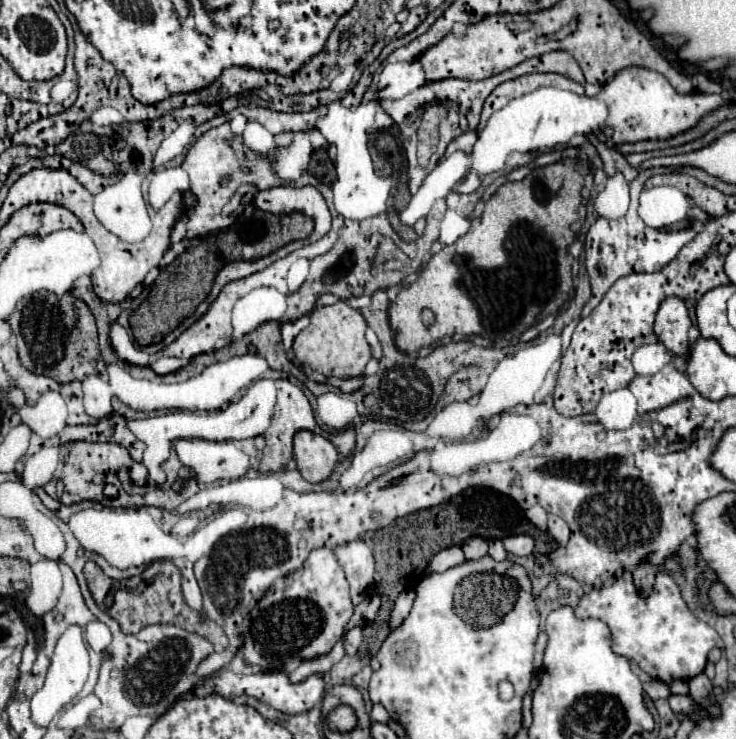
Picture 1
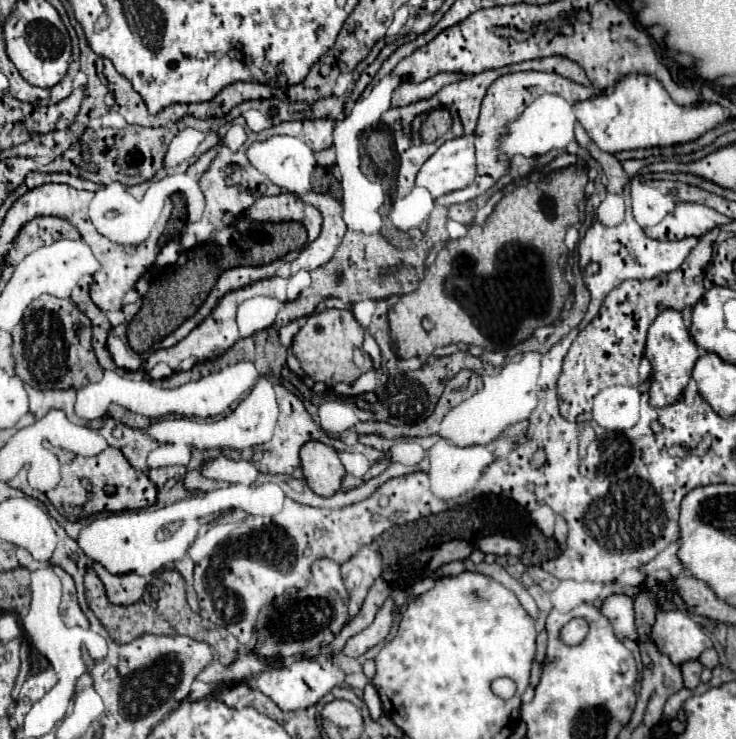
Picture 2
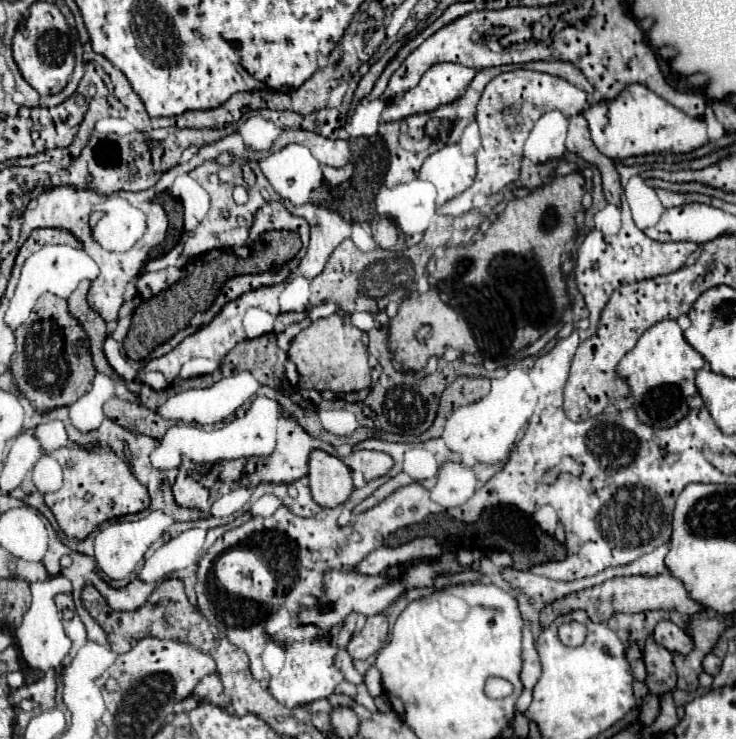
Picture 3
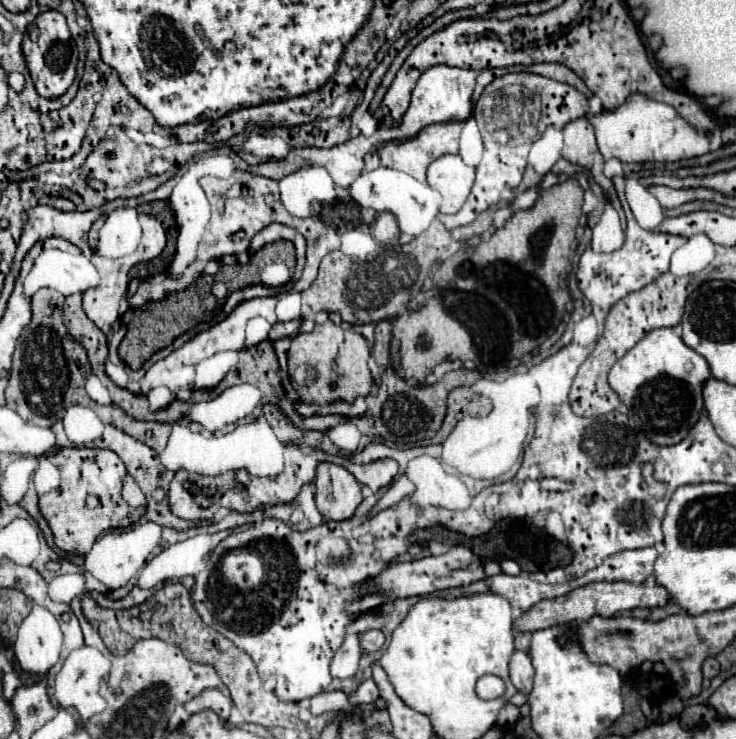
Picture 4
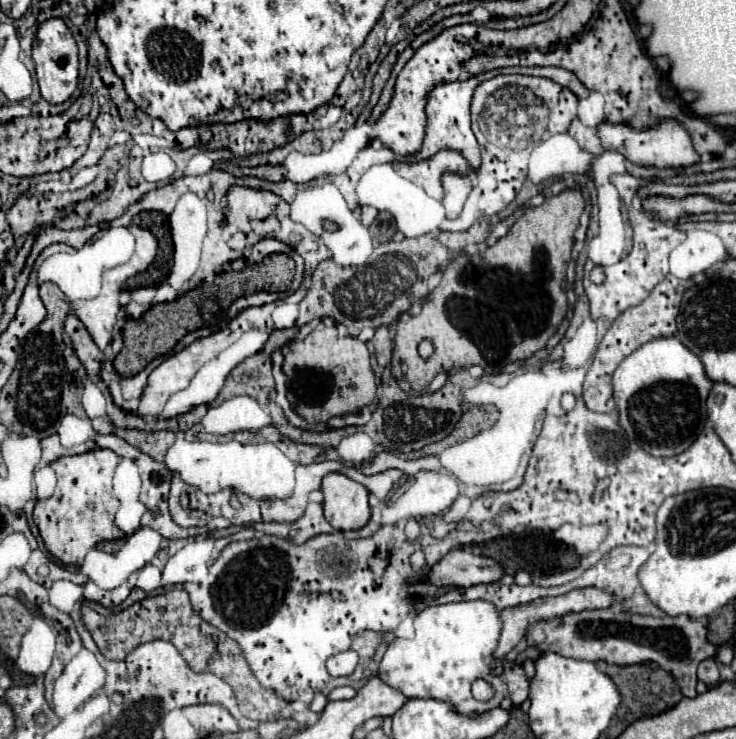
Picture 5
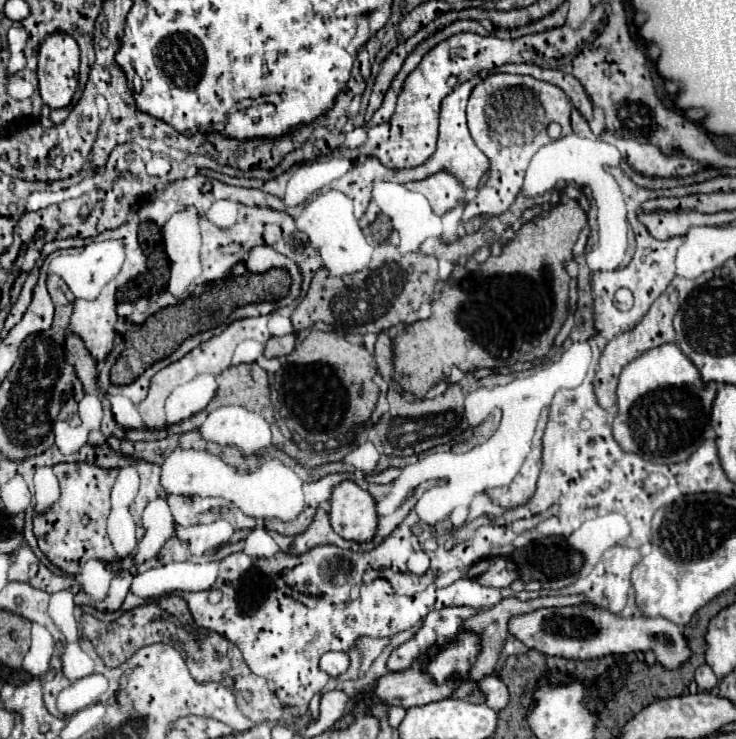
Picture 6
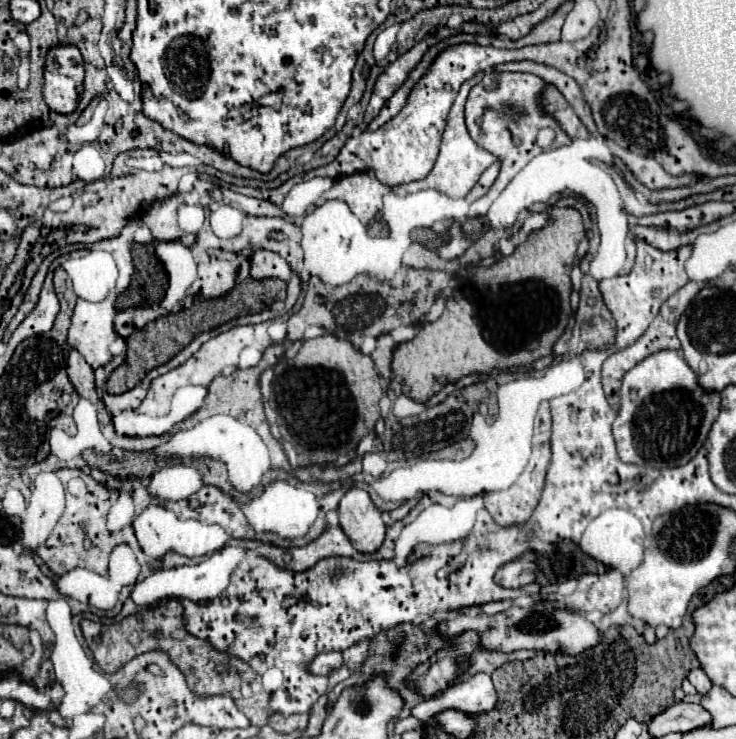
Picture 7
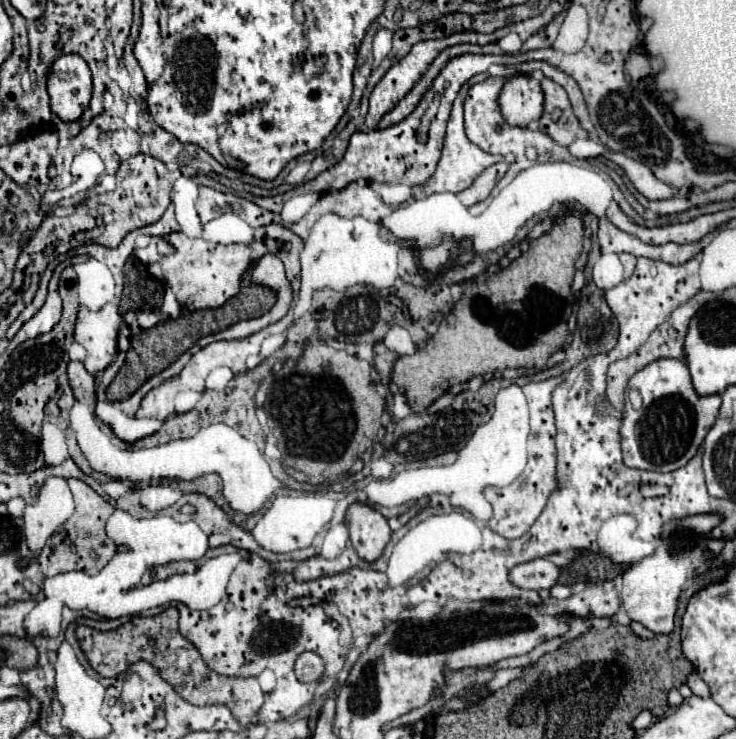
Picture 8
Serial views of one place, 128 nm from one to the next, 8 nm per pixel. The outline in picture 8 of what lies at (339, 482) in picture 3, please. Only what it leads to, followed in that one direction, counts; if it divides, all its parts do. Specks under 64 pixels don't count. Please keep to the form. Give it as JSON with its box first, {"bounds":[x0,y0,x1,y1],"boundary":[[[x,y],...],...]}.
{"bounds":[346,504,392,562],"boundary":[[[352,504],[346,514],[346,524],[356,554],[364,562],[376,562],[390,542],[392,530],[388,520],[370,506]]]}

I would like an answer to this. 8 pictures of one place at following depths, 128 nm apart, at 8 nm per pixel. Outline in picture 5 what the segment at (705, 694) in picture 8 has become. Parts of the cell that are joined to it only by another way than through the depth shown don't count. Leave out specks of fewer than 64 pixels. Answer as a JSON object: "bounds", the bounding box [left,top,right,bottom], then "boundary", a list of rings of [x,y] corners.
{"bounds":[698,658,720,688],"boundary":[[[706,658],[704,662],[700,662],[700,666],[698,666],[698,680],[702,680],[708,688],[712,688],[712,686],[716,686],[720,682],[718,666],[716,666],[714,658]]]}

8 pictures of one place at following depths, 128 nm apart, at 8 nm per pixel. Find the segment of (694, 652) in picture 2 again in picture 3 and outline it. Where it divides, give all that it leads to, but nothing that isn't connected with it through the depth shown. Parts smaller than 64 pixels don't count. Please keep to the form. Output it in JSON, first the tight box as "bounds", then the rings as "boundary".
{"bounds":[656,620,692,654],"boundary":[[[662,620],[656,626],[656,642],[670,652],[688,654],[692,650],[692,638],[684,632],[684,628],[672,624],[670,620]]]}

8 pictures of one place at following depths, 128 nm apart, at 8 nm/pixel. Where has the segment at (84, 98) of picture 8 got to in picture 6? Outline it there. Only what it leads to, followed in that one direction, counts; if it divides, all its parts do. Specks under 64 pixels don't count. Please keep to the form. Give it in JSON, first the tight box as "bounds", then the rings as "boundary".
{"bounds":[38,34,78,108],"boundary":[[[68,34],[48,36],[38,54],[40,96],[50,108],[66,108],[78,88],[78,44]]]}

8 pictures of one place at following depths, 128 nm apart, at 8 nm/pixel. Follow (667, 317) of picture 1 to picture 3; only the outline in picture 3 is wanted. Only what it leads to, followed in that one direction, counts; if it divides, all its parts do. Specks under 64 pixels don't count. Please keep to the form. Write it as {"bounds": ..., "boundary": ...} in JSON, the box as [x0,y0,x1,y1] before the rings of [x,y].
{"bounds":[618,320,706,428],"boundary":[[[664,320],[648,328],[644,336],[640,336],[636,348],[624,356],[618,364],[618,376],[628,382],[630,396],[634,398],[634,410],[642,424],[652,428],[670,428],[678,424],[684,416],[688,416],[690,406],[688,398],[698,396],[694,386],[694,376],[700,368],[704,368],[706,360],[698,354],[686,340],[676,324],[676,320]]]}

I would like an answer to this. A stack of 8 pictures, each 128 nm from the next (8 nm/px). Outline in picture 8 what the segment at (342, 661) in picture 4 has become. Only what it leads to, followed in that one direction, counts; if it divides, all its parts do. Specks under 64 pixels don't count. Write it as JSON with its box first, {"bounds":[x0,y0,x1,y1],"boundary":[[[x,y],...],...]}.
{"bounds":[294,652,324,682],"boundary":[[[304,652],[296,658],[294,672],[300,682],[318,682],[324,674],[324,660],[316,652]]]}

